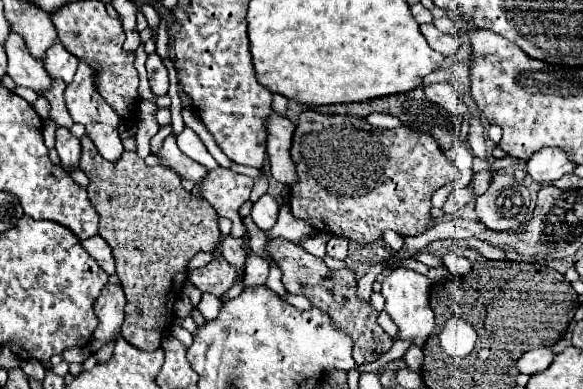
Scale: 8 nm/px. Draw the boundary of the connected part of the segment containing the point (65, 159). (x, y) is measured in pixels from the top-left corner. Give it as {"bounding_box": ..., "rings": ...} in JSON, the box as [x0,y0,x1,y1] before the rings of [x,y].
{"bounding_box":[55,128,81,172],"rings":[[[57,128],[55,132],[55,150],[61,158],[61,166],[65,172],[71,172],[79,166],[79,156],[81,156],[81,144],[77,138],[71,136],[67,128]]]}

